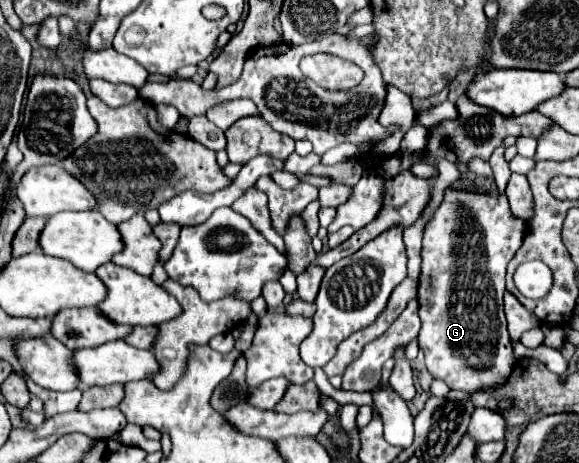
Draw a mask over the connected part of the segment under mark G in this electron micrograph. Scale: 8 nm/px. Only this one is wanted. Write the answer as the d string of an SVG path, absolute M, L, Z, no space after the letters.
M444 190L444 200L424 224L422 238L422 274L418 280L418 304L422 328L418 334L420 350L426 356L428 372L444 380L452 390L462 392L496 392L500 390L514 364L512 340L506 330L504 316L504 276L506 266L520 248L524 222L512 218L508 198L504 194L482 194L470 190Z

